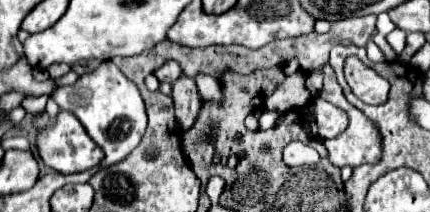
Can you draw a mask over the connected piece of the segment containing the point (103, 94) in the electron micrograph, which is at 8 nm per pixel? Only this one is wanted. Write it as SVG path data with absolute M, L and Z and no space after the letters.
M105 60L93 72L83 74L73 86L57 88L53 92L53 100L61 110L73 112L93 142L99 144L99 148L105 152L103 166L121 162L131 150L137 148L145 134L147 114L141 92L111 60Z

